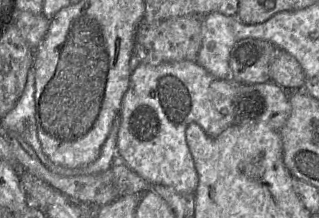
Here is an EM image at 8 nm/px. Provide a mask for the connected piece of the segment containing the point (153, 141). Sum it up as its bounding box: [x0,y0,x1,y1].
[117,61,244,194]

